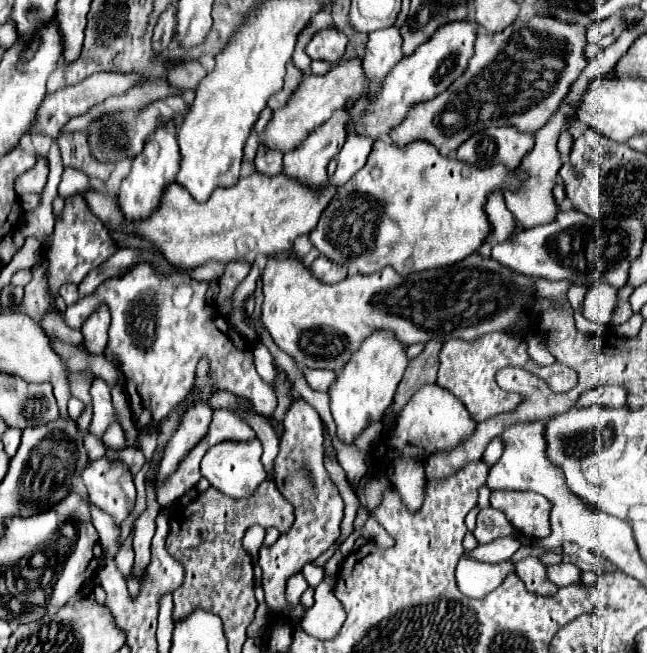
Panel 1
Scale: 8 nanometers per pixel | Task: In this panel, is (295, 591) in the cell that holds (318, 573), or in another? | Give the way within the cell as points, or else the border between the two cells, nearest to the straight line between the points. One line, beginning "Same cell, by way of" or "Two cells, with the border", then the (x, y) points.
Two cells, with the border (302, 571), (302, 576), (304, 576), (304, 580), (306, 580), (309, 587)

